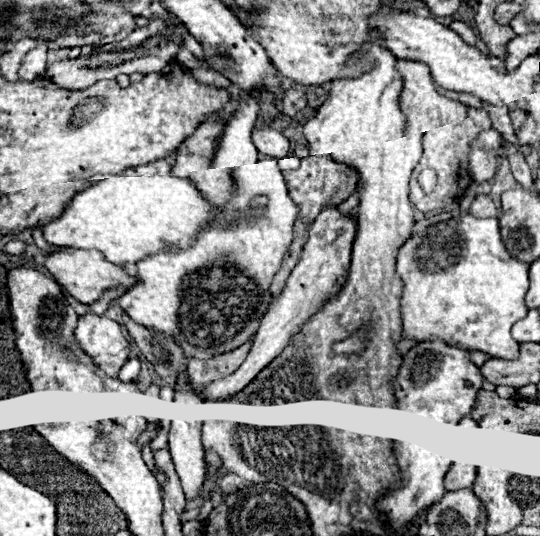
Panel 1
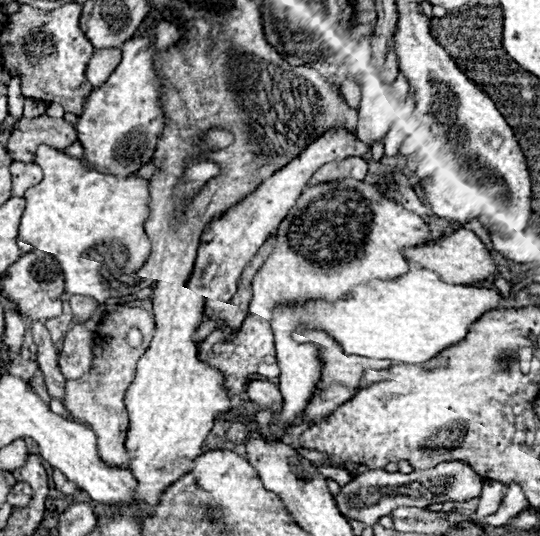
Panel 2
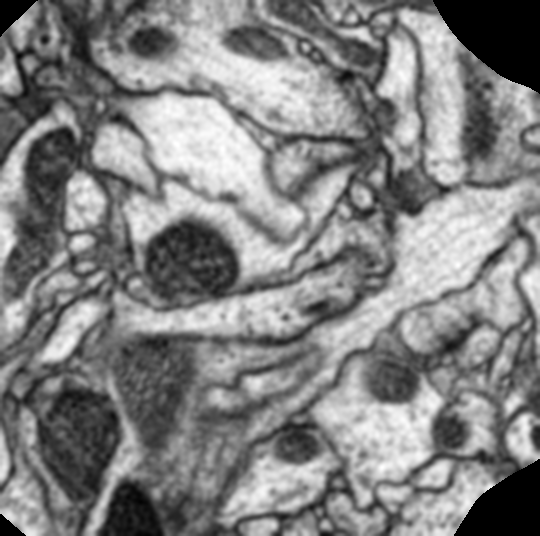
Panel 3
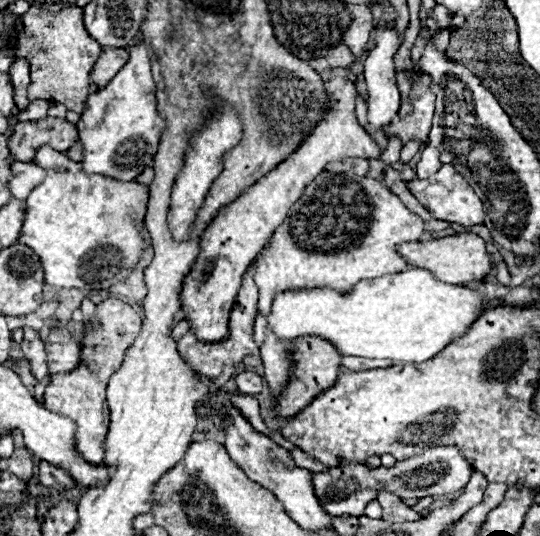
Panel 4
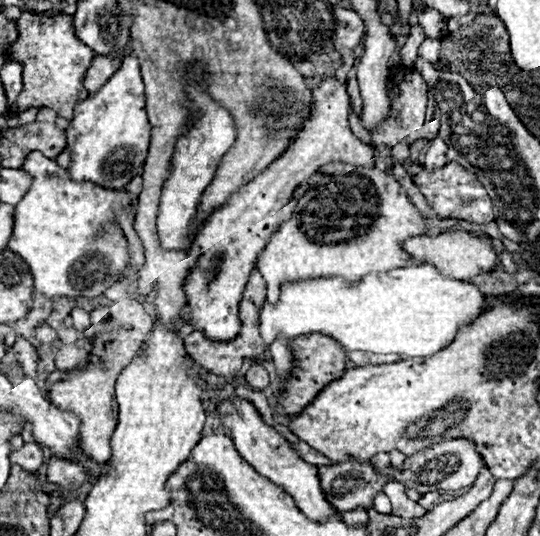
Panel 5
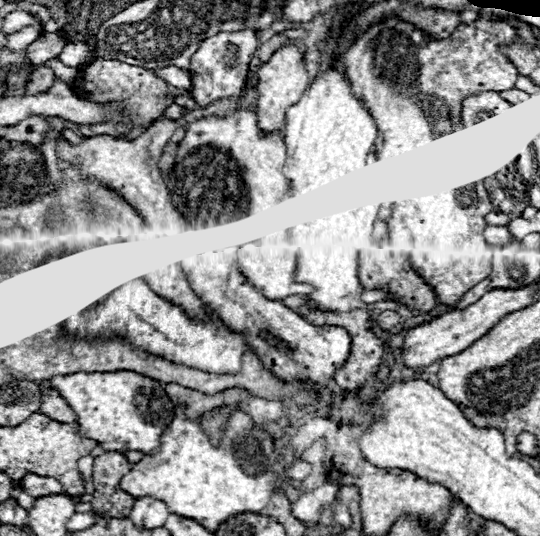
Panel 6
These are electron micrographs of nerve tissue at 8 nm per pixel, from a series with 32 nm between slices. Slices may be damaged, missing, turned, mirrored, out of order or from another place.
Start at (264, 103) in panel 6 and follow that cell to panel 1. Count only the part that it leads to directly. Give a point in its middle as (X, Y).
(82, 272)

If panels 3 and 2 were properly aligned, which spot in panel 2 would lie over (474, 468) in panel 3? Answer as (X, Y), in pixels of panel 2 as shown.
(1, 261)

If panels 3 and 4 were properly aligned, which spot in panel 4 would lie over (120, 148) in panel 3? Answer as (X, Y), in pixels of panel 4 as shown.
(462, 261)

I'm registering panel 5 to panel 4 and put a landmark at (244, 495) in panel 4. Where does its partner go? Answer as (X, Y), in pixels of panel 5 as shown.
(253, 490)

